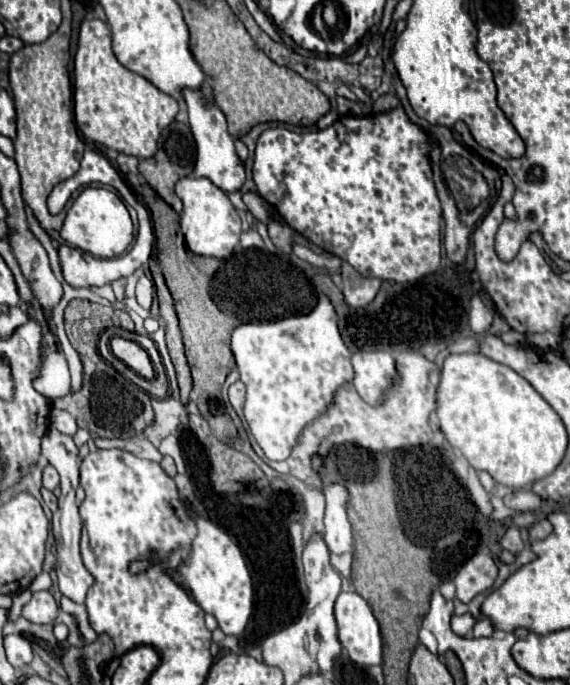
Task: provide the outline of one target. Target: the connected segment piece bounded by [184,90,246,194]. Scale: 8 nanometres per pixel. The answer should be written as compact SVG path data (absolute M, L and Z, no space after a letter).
M184 90L186 106L188 106L188 116L190 116L190 128L196 140L196 166L194 166L194 176L204 176L212 184L216 184L220 190L226 194L238 192L244 186L246 180L246 168L238 158L234 138L226 130L226 118L224 114L216 108L212 92L210 90Z

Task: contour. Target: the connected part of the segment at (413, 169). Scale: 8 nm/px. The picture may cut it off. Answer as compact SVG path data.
M402 106L372 116L342 116L326 130L306 134L268 128L256 142L252 178L258 194L278 210L292 230L346 260L366 278L416 282L440 266L442 208L428 162L428 134L406 116Z

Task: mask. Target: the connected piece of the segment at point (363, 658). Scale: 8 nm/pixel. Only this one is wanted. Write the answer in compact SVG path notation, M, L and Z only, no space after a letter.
M340 592L334 616L338 622L338 638L348 650L350 661L359 667L382 664L380 628L366 600L356 592Z

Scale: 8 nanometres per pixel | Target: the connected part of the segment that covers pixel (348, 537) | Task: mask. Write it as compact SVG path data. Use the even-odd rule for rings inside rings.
M340 484L324 486L326 516L324 516L324 542L332 554L346 554L354 546L352 526L346 516L348 492Z

